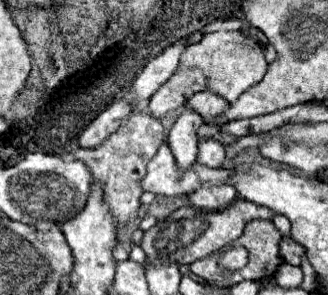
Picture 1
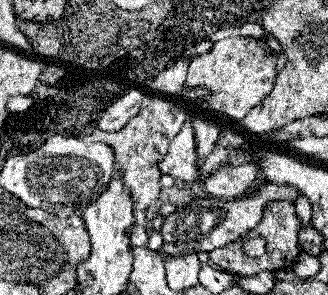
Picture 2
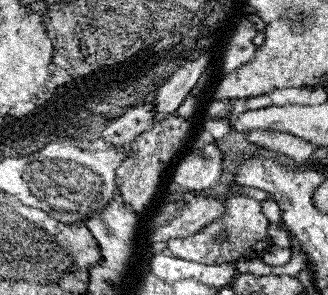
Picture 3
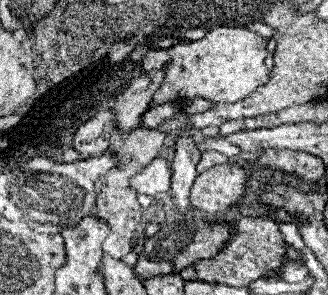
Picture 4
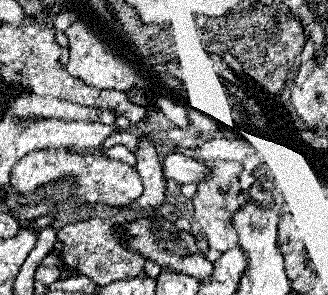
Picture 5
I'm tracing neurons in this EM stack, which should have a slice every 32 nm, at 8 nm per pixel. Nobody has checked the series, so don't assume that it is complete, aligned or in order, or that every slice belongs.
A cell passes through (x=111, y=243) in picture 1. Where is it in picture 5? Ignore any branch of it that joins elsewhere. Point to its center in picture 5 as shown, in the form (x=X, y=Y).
(x=261, y=292)

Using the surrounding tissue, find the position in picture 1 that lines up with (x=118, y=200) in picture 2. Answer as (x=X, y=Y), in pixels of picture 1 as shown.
(x=97, y=220)

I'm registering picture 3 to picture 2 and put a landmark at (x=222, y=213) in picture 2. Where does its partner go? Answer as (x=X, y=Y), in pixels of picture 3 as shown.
(x=187, y=204)

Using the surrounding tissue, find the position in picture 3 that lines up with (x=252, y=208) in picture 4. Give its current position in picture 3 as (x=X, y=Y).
(x=237, y=189)

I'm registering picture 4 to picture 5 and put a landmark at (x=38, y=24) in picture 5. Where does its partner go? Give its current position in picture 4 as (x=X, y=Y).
(x=295, y=30)

